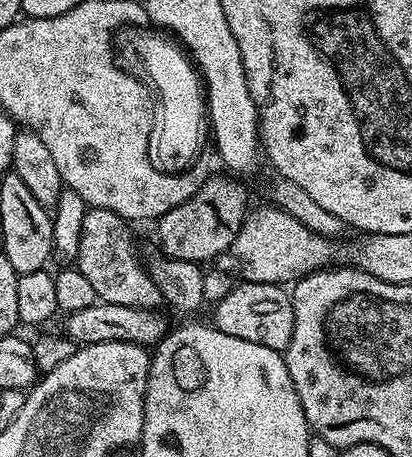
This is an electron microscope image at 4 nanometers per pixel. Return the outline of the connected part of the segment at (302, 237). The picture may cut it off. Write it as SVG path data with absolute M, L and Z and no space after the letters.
M268 206L257 208L248 213L243 226L231 246L222 256L217 257L215 264L225 272L237 276L238 281L246 284L280 284L288 285L302 276L312 272L320 272L336 265L345 256L343 249L337 245L336 239L315 234L299 222L299 218L291 218L282 208Z

